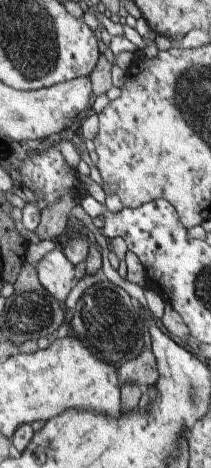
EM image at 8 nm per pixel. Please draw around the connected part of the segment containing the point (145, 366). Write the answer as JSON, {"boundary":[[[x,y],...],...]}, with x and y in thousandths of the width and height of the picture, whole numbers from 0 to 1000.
{"boundary":[[[711,744],[673,746],[645,765],[592,774],[564,786],[564,810],[578,821],[640,816],[682,825],[725,825],[749,812],[744,765]]]}

